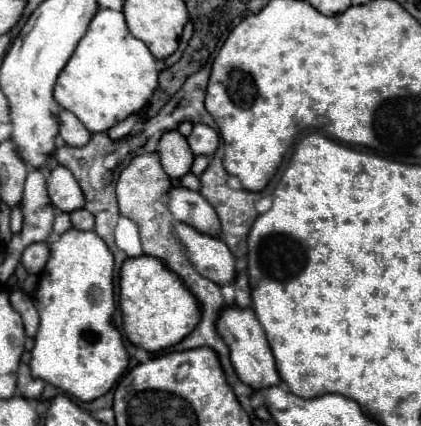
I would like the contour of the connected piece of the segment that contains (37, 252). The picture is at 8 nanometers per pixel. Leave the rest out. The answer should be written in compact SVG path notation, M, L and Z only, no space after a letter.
M31 243L23 251L21 263L27 269L27 273L41 273L43 267L45 267L45 263L49 261L49 255L51 255L51 251L49 251L47 243Z

